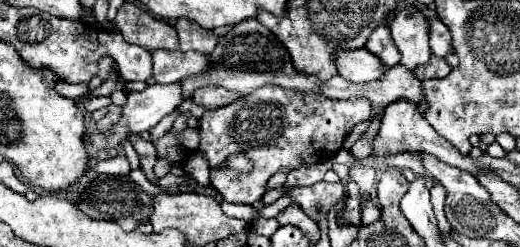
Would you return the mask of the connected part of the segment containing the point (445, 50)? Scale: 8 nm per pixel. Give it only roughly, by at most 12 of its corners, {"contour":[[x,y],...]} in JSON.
{"contour":[[429,19],[433,55],[453,51],[449,29],[439,19]]}

